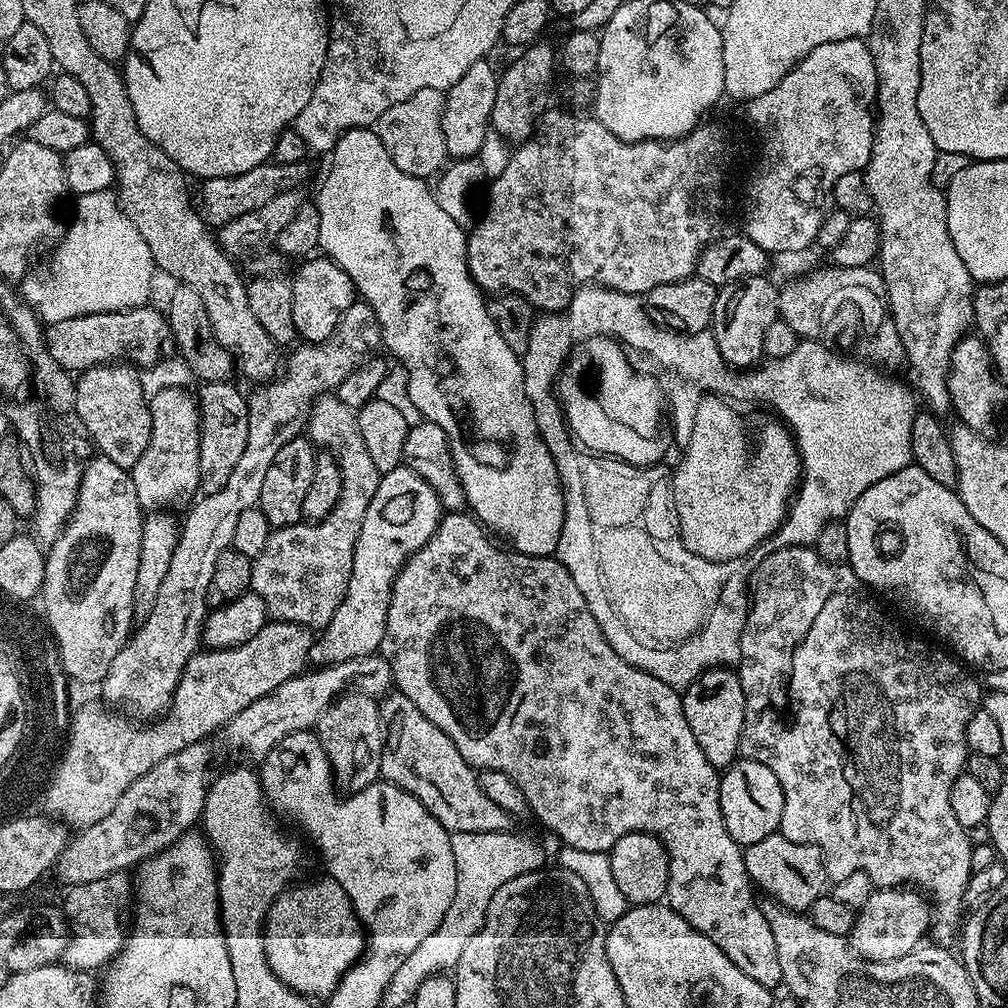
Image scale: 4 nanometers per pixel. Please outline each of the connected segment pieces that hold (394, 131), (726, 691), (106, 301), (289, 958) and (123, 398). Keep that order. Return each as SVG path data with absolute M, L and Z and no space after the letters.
M438 88L418 90L418 94L410 94L406 102L390 106L376 121L374 131L382 138L382 146L386 146L398 170L411 176L432 178L445 167L448 151L442 134L444 98L445 93Z
M731 667L711 668L683 689L682 699L686 722L690 722L691 733L710 766L717 770L731 768L740 756L740 739L746 722L746 694L742 690L739 671Z
M108 189L106 191L98 191L93 194L86 194L77 197L75 201L76 208L74 210L74 216L72 222L68 228L65 229L62 239L55 247L55 254L52 258L52 266L50 271L44 270L40 276L44 279L44 312L42 308L42 318L45 323L52 323L54 321L65 321L66 318L74 318L85 316L88 313L100 313L100 312L121 312L128 308L143 307L149 303L149 296L152 290L150 284L154 274L156 275L156 267L153 262L153 255L150 254L150 248L146 244L146 240L142 238L142 234L138 233L133 223L126 218L124 212L120 208L119 197L115 191Z
M323 878L304 886L290 886L274 901L264 924L263 948L280 981L296 993L326 1000L366 950L363 924L336 880Z
M127 362L99 364L79 373L76 380L76 409L82 426L86 426L89 437L99 455L118 462L118 466L131 470L142 458L146 442L150 442L149 393L144 393L141 373Z

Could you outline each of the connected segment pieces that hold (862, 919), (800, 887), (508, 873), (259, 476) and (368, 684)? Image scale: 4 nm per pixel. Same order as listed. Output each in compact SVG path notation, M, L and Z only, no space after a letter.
M908 886L876 888L854 916L850 943L856 953L870 962L890 962L921 947L928 927L933 927L934 909L919 891Z
M779 834L767 836L762 838L762 842L754 842L744 848L744 861L746 862L746 874L751 878L753 885L761 893L764 891L768 898L771 898L775 903L781 904L782 907L788 908L791 912L807 913L814 901L819 896L825 895L826 885L829 883L826 866L822 854L812 844L790 842L790 838Z
M515 831L507 832L454 832L451 833L454 862L456 863L456 889L450 910L442 914L438 930L426 934L432 944L465 944L478 934L490 906L490 898L498 894L501 886L506 886L510 878L518 878L527 872L536 872L545 867L544 852L532 840L515 836Z
M359 298L352 301L350 307L344 312L344 316L334 326L334 334L317 344L307 342L299 345L301 348L293 347L292 353L287 353L282 364L282 371L276 379L271 382L261 383L251 393L247 393L249 408L249 430L246 439L246 450L242 450L242 458L234 465L234 471L230 478L226 478L226 486L217 492L209 492L201 495L200 501L185 514L180 524L180 537L178 546L174 546L174 559L170 562L170 570L158 590L158 598L154 602L154 610L145 620L139 621L138 627L128 638L128 643L118 650L114 662L110 662L110 670L105 674L102 681L104 688L103 699L109 705L119 706L129 713L137 712L140 718L156 718L168 711L174 690L182 678L182 670L186 662L198 651L202 644L204 634L204 618L210 611L208 602L208 591L210 582L214 578L214 566L218 566L218 558L228 548L232 547L234 529L242 510L250 510L260 503L262 485L266 479L266 473L270 470L270 462L278 455L278 450L286 446L286 442L297 439L305 431L306 421L312 412L312 404L318 396L331 393L336 389L349 374L354 374L358 366L362 366L370 357L381 351L380 323L370 310L370 306Z
M379 654L350 658L346 662L316 666L313 669L313 672L305 670L299 676L282 682L278 690L258 698L258 702L250 702L246 710L234 714L234 718L222 729L225 746L241 748L242 751L249 752L256 762L263 761L265 754L274 750L274 746L282 742L282 738L295 732L315 729L322 714L337 696L343 696L346 692L361 692L380 698L393 687L390 666Z

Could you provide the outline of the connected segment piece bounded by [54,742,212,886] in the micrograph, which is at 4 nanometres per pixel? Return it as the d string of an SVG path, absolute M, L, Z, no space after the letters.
M208 742L191 744L146 770L146 774L114 802L114 810L106 814L102 822L79 829L69 839L56 860L54 876L64 886L98 882L98 878L106 878L115 872L135 869L143 860L151 860L169 848L204 815L204 799L210 783L208 767L212 764L210 745Z

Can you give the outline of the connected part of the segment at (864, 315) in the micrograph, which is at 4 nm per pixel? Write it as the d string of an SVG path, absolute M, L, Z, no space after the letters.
M827 266L821 272L813 274L809 280L792 280L788 285L783 285L780 288L780 311L778 313L779 319L790 322L790 327L795 330L797 337L800 340L819 340L821 342L836 342L840 335L844 332L844 324L853 324L857 328L856 332L856 348L860 352L865 352L869 356L867 359L871 361L873 365L879 366L884 370L892 370L888 368L904 368L906 359L904 356L904 347L902 346L902 338L898 338L898 330L894 326L892 321L892 313L888 311L888 295L886 294L886 286L884 285L884 278L880 275L879 271L875 267L867 266L863 268L839 268L835 266Z

